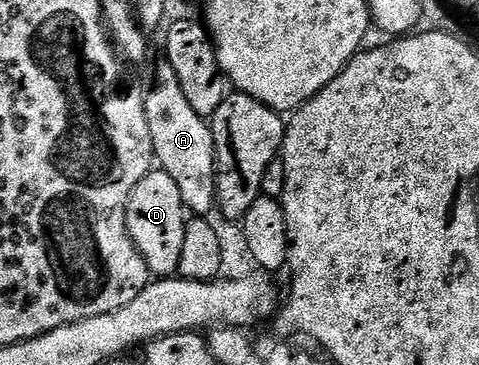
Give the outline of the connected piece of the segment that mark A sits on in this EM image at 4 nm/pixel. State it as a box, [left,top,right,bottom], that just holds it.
[144,58,218,217]

